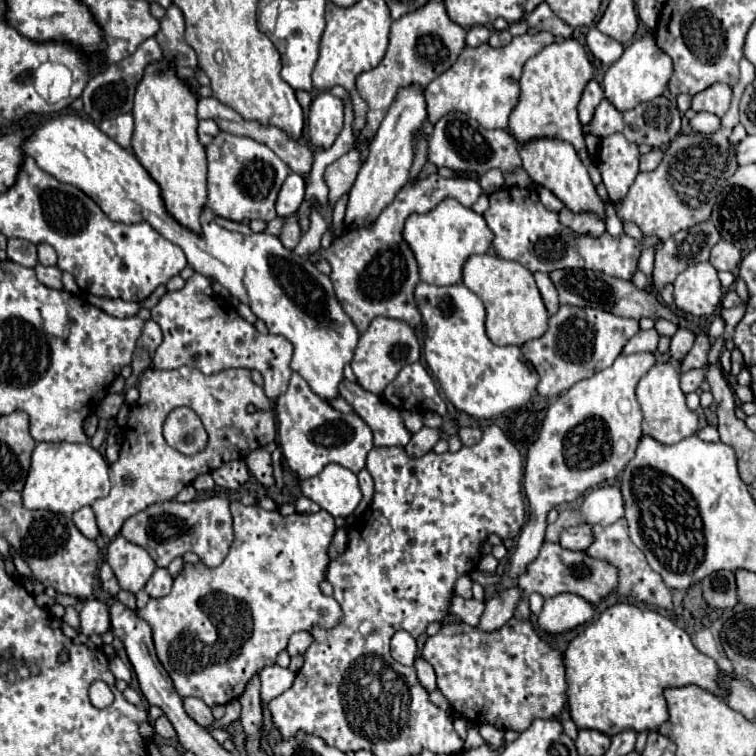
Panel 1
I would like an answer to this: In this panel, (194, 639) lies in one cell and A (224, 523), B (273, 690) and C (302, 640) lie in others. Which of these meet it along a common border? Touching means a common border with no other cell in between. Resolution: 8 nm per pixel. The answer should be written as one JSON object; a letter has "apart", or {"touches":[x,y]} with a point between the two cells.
{"A":{"touches":[230,545]},"B":{"touches":[264,668]},"C":{"touches":[293,634]}}

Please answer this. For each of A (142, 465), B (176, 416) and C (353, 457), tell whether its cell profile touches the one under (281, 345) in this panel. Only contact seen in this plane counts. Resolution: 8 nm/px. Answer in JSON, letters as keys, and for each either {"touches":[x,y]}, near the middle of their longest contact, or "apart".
{"A":{"touches":[200,370]},"B":"apart","C":{"touches":[287,387]}}

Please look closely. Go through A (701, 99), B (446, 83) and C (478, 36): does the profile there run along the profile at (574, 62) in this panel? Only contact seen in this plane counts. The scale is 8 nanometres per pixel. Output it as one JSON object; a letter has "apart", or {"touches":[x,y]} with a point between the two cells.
{"A":"apart","B":{"touches":[519,80]},"C":"apart"}

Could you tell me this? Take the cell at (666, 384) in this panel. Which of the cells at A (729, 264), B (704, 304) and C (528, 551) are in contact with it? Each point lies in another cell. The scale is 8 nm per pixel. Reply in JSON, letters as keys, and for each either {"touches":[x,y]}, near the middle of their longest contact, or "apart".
{"A":"apart","B":"apart","C":{"touches":[636,397]}}

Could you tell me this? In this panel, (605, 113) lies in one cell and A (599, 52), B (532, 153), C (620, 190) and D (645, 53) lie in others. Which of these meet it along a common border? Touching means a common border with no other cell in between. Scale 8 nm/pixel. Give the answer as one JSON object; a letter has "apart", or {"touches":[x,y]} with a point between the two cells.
{"A":"apart","B":"apart","C":{"touches":[611,134]},"D":{"touches":[612,105]}}

